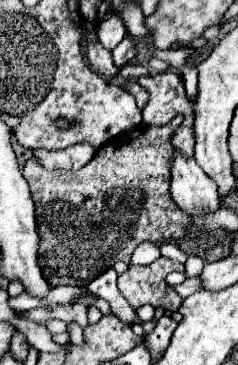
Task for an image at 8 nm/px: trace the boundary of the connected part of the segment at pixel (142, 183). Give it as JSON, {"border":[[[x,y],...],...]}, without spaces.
{"border":[[[176,117],[164,127],[138,127],[128,131],[106,143],[104,149],[98,149],[94,159],[78,171],[46,169],[36,157],[26,161],[26,173],[22,171],[22,175],[30,185],[42,235],[38,263],[54,287],[86,287],[116,261],[130,263],[132,251],[142,241],[178,241],[188,233],[192,227],[190,217],[168,195],[168,163],[174,151],[170,135],[180,123],[182,117]]]}

